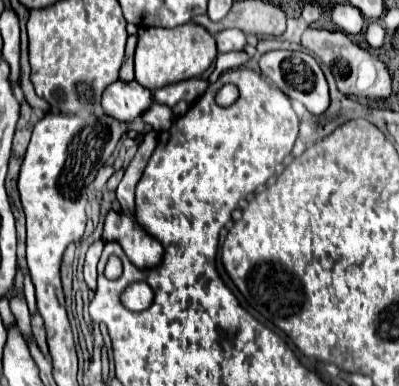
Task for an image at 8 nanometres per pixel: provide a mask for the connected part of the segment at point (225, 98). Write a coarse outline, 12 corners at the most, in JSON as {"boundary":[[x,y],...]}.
{"boundary":[[225,84],[215,94],[219,106],[237,100],[237,86]]}

